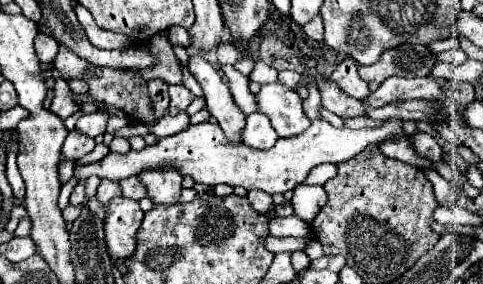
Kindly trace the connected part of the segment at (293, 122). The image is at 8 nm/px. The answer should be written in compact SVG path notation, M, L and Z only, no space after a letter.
M277 81L261 87L257 93L257 105L259 111L269 117L279 137L299 135L311 125L309 117L301 109L301 97Z

